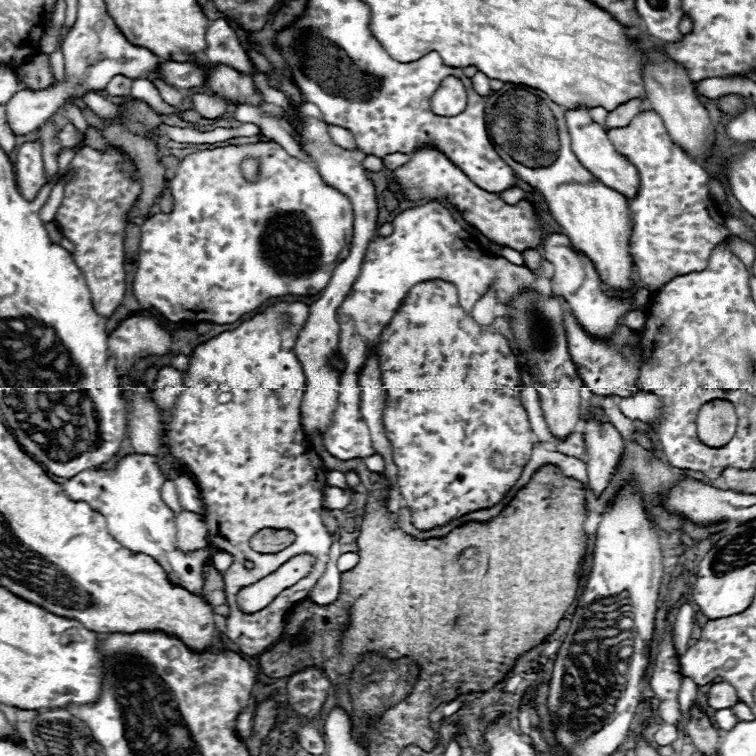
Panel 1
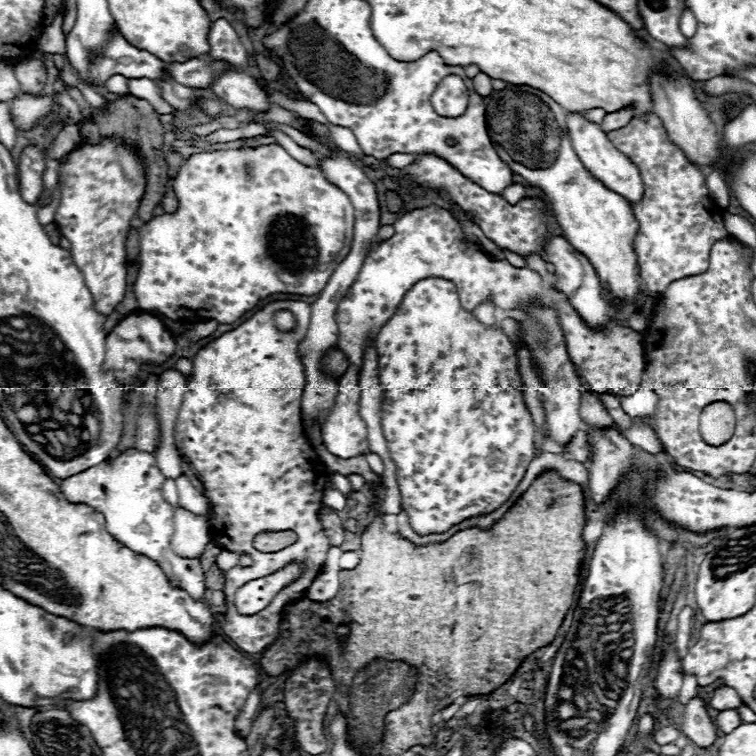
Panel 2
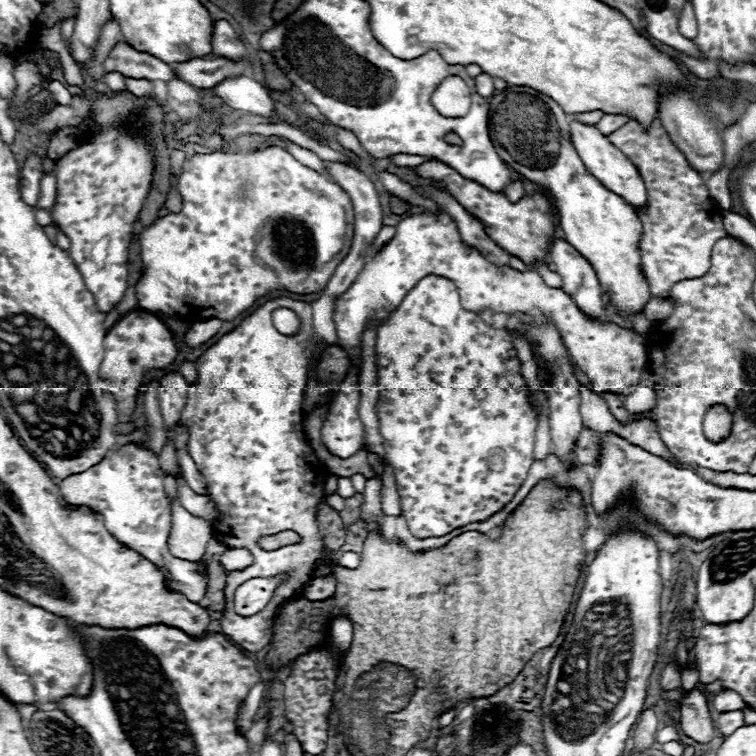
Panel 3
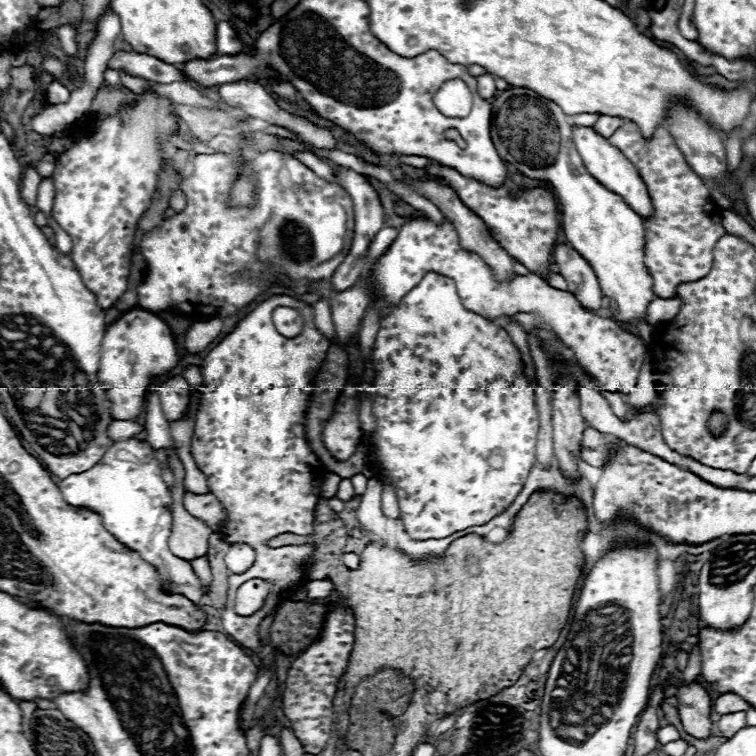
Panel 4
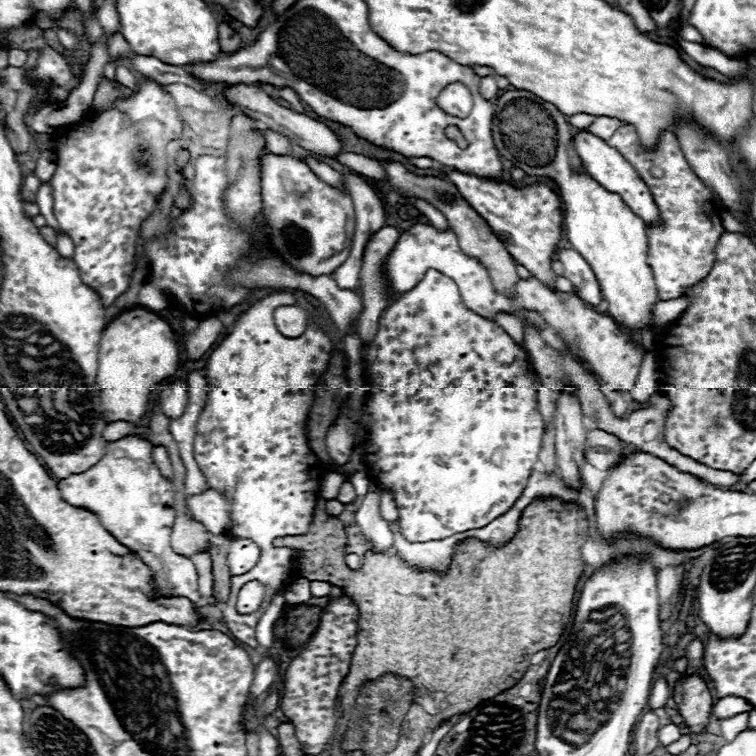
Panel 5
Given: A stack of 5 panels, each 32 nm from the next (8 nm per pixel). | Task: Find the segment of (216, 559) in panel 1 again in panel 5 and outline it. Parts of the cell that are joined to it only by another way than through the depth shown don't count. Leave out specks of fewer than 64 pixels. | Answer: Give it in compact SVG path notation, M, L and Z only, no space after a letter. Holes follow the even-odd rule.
M232 540L226 562L228 562L232 574L244 574L252 566L256 566L258 556L260 556L260 548L254 542L250 542L250 540Z

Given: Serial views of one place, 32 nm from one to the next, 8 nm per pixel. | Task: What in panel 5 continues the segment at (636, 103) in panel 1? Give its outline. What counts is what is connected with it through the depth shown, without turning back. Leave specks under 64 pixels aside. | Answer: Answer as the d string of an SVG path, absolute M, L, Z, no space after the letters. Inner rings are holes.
M600 116L600 118L596 118L596 122L594 124L590 124L588 126L588 130L592 130L592 134L596 134L596 136L600 136L600 138L604 138L604 140L608 140L618 128L622 126L622 122L618 120L618 118L608 118L608 116Z

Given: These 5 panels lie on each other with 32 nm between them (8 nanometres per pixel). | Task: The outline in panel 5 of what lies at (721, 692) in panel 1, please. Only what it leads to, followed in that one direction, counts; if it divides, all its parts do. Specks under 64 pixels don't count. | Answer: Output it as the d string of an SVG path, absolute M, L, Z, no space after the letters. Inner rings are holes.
M740 696L718 698L714 702L714 708L712 708L712 712L718 718L728 718L728 716L734 716L734 714L740 714L740 712L750 712L750 710L752 710L752 704L744 702L744 698L740 698Z

